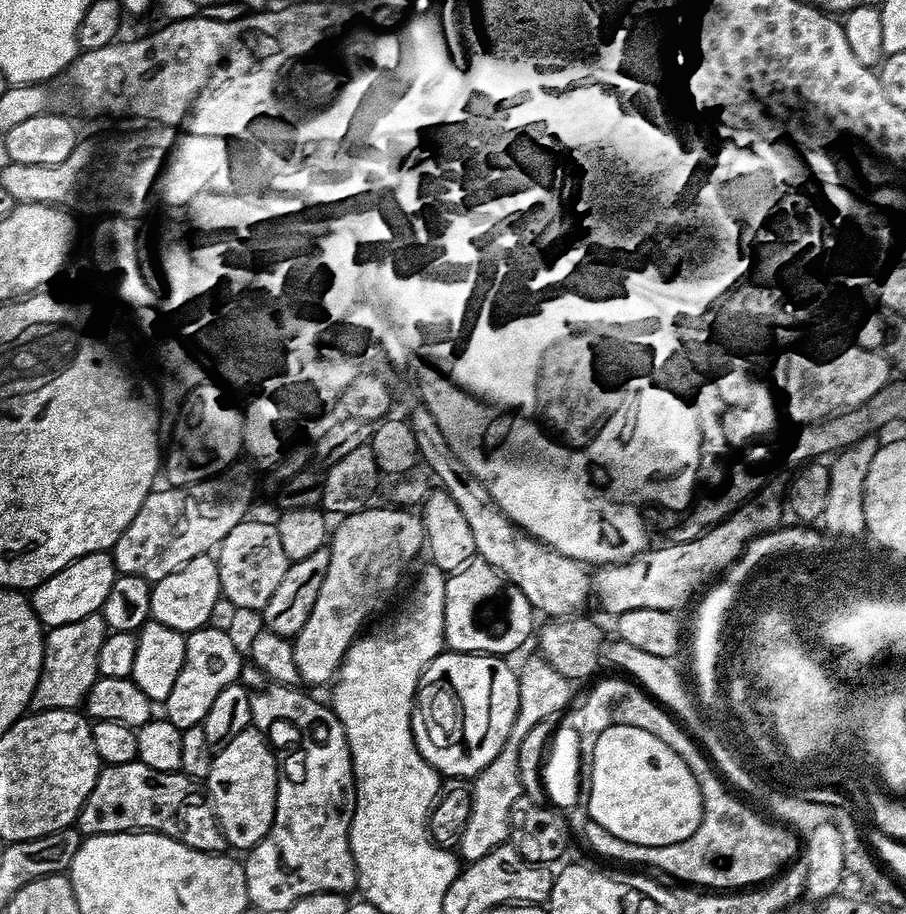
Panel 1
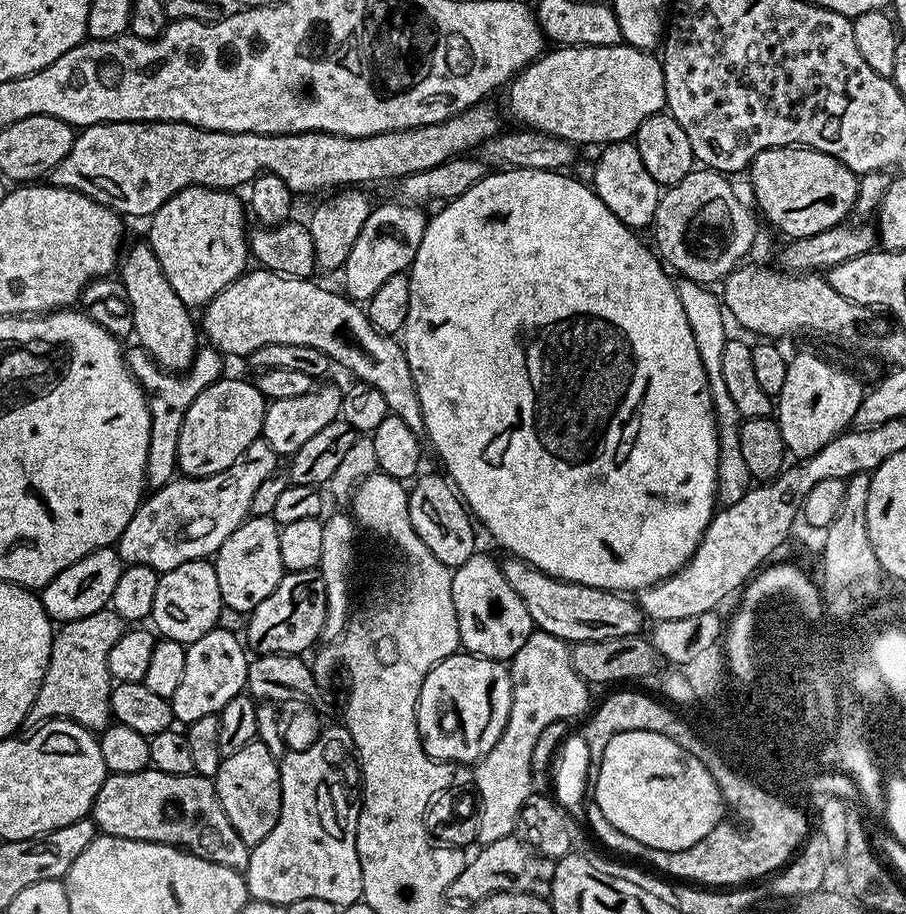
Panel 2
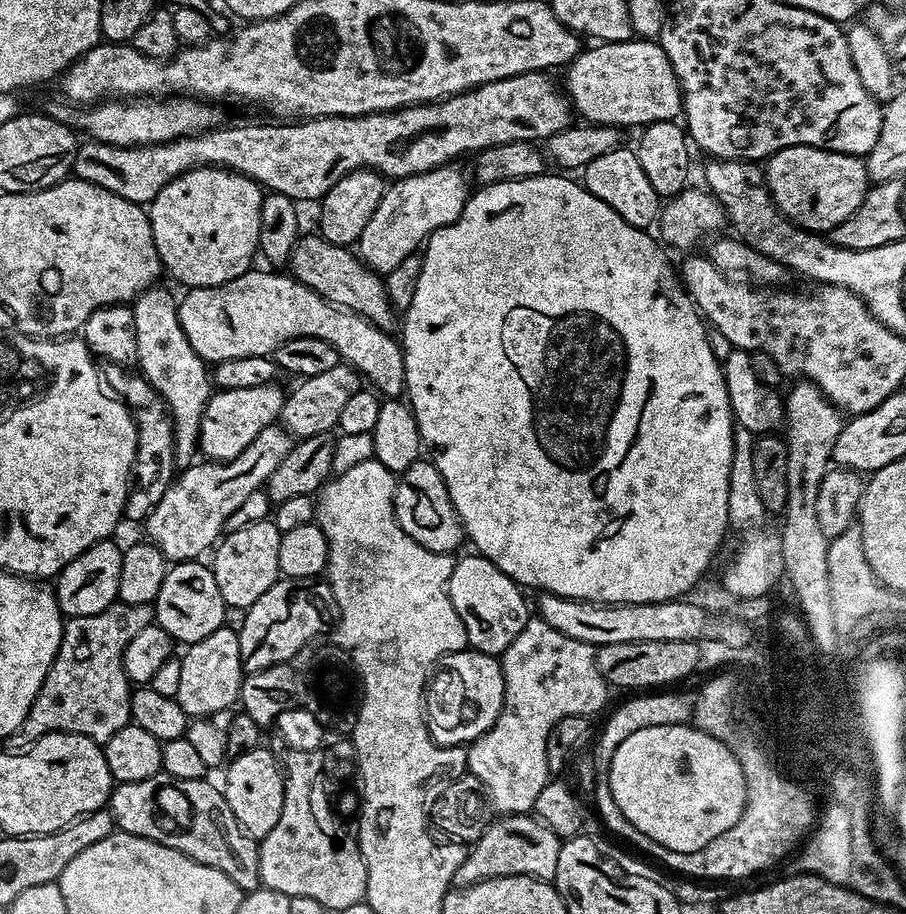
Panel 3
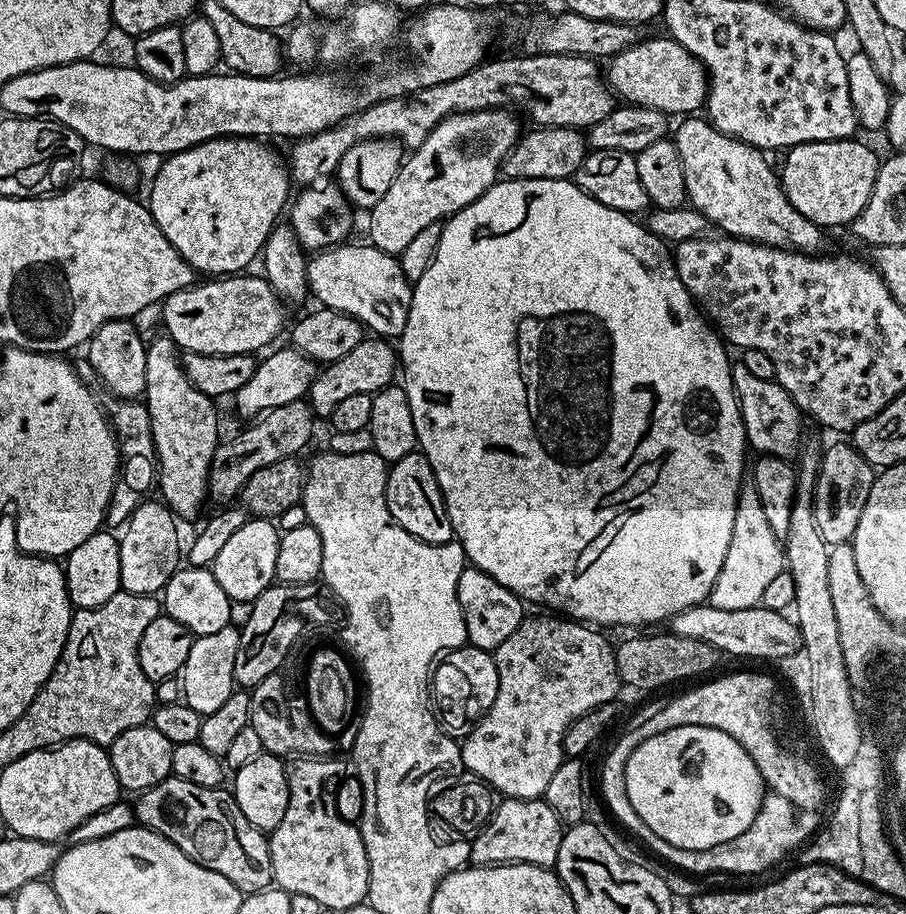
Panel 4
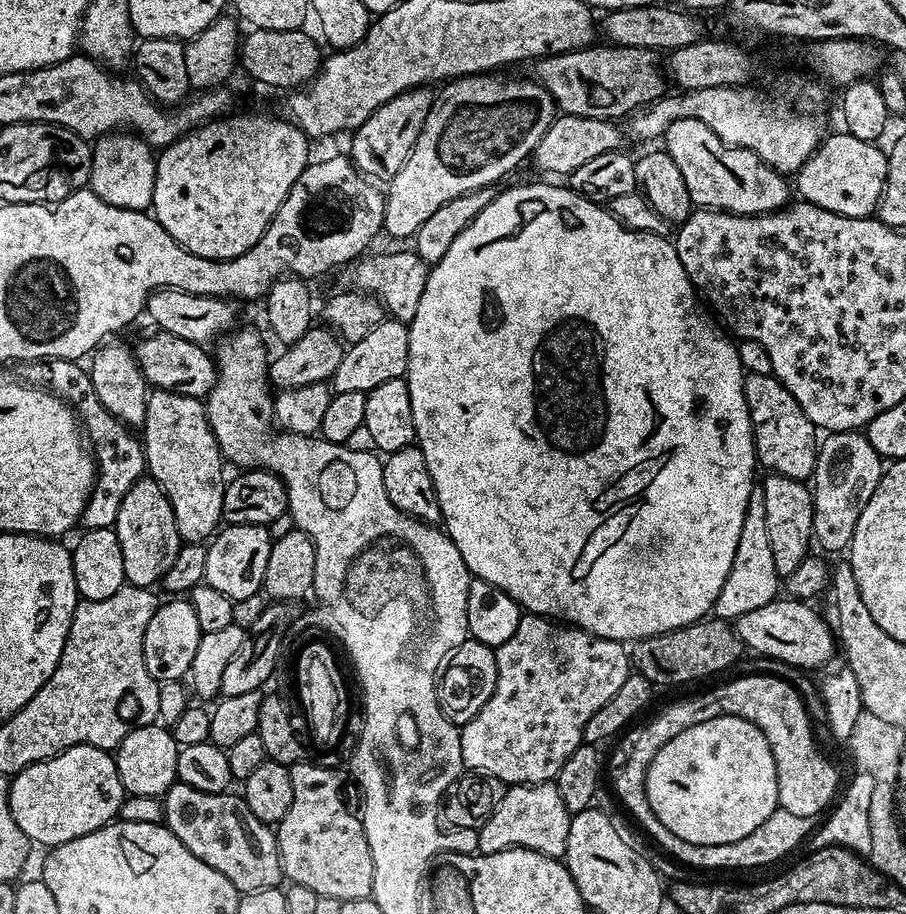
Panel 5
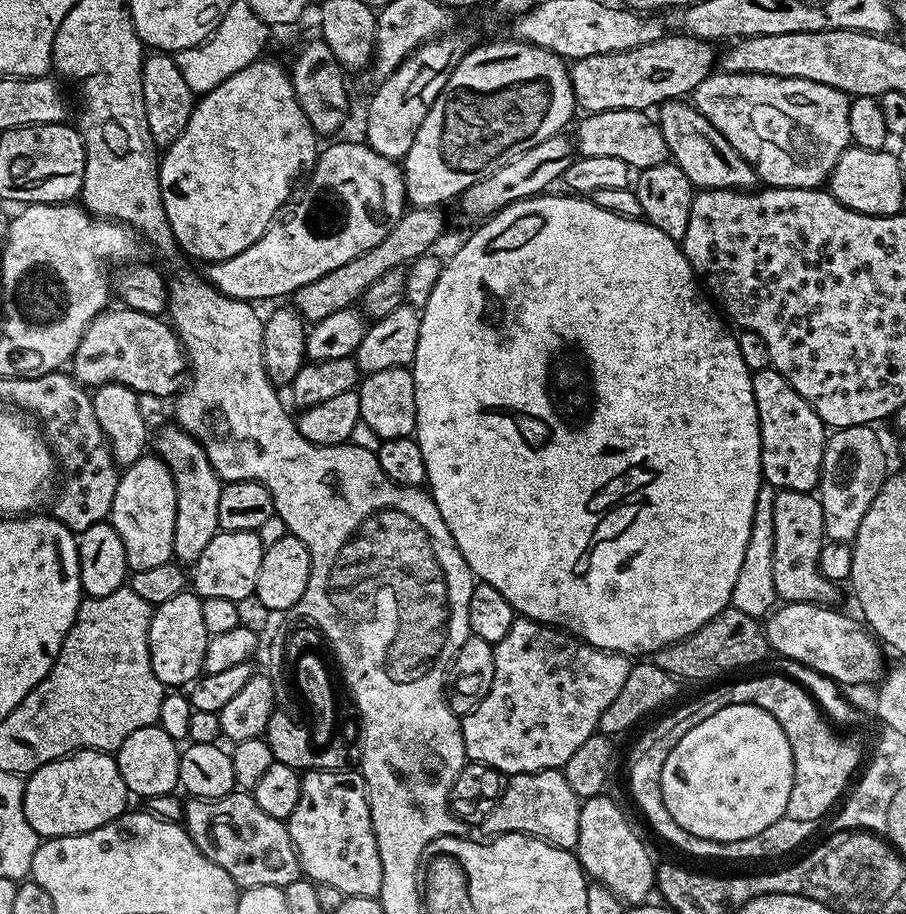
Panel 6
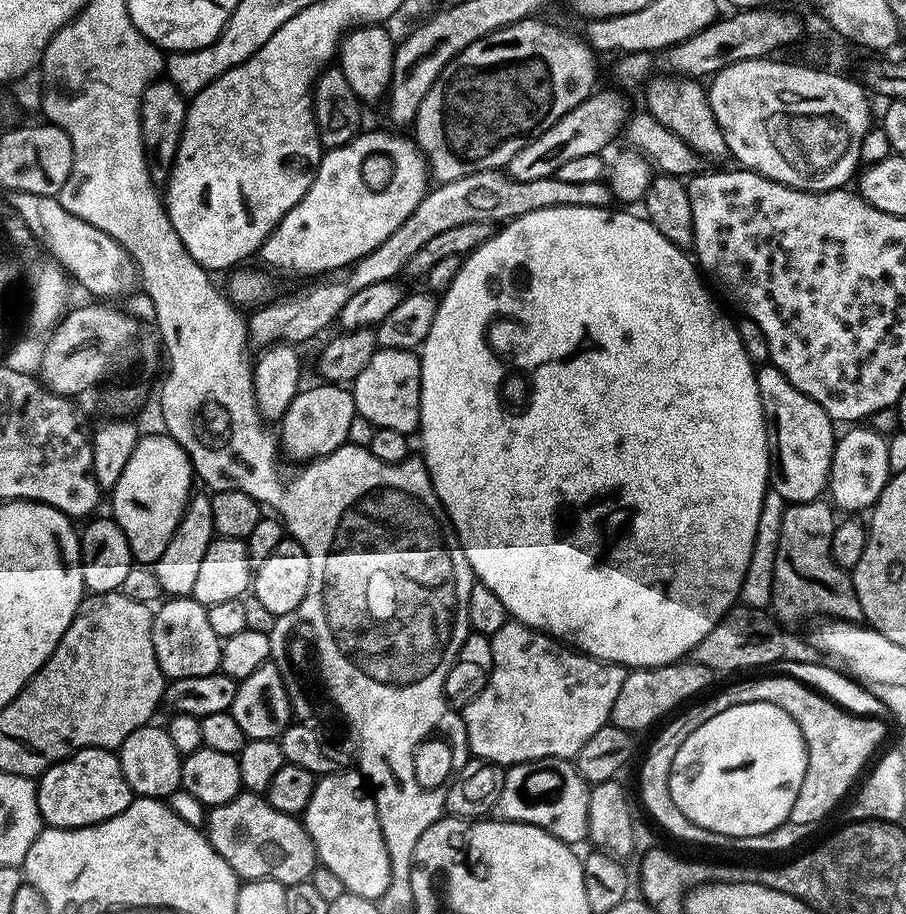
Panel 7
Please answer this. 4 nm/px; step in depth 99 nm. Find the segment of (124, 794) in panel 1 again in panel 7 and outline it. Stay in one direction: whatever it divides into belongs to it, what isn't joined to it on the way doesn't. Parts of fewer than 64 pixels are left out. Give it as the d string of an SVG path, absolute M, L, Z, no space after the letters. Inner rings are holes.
M241 791L230 802L209 807L206 835L214 850L218 850L222 858L226 858L230 870L234 870L234 874L241 881L273 880L285 886L302 884L318 866L316 847L303 823L295 816L282 814L282 810L274 810L274 806L270 806L270 802L263 795L254 792Z

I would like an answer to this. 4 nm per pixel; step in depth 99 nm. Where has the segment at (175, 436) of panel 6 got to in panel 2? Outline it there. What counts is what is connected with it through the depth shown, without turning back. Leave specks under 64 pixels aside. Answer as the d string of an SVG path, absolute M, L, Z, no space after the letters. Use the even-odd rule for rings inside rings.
M147 243L136 244L120 264L120 280L124 283L123 295L132 308L132 332L135 343L145 348L161 368L183 373L196 359L198 324L192 321L189 305L174 294L172 282L166 278L164 266L156 260L156 253Z

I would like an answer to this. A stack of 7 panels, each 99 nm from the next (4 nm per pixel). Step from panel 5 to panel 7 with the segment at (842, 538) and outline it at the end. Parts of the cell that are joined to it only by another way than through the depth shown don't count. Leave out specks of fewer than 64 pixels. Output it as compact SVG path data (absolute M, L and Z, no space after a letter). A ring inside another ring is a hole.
M852 426L849 428L852 429L845 436L843 433L837 439L836 449L830 462L826 492L831 503L841 513L843 513L842 511L844 514L867 513L882 494L882 490L888 485L890 479L888 440L881 433L873 430L871 426Z

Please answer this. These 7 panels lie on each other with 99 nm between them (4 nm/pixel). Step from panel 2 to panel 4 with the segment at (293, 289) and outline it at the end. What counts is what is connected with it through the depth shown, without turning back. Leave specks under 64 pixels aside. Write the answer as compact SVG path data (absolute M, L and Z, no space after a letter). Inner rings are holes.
M228 274L223 278L208 278L205 284L193 283L191 288L183 288L165 298L162 302L163 331L176 343L177 349L198 354L256 354L259 348L269 347L267 344L284 328L286 308L263 275L248 275Z

